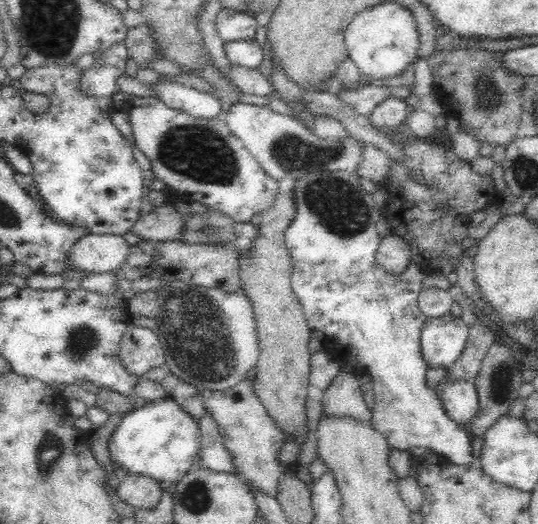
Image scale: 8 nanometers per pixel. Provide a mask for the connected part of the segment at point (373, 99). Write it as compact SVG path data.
M364 85L360 88L336 91L334 93L344 105L354 108L358 114L367 116L382 100L388 98L388 89L383 86Z

